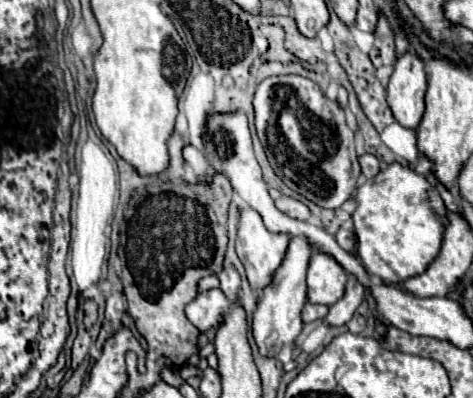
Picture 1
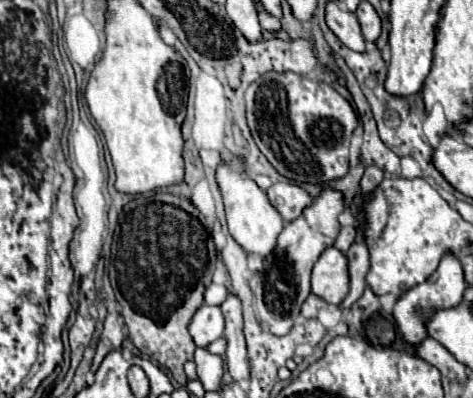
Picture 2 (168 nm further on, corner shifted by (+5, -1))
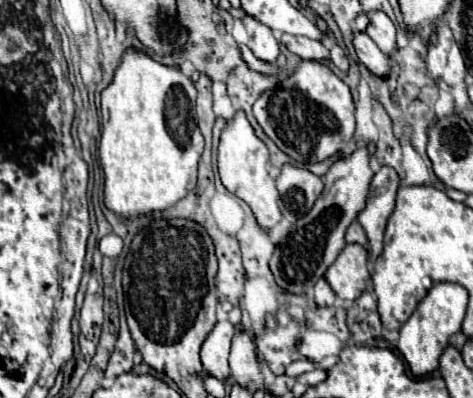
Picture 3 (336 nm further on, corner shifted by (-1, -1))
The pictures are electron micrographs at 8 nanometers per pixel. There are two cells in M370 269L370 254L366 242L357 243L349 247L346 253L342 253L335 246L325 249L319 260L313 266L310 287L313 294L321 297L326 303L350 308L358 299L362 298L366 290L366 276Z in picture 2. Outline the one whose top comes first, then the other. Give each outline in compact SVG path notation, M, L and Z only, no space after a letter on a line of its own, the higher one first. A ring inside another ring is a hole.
M366 242L357 243L346 251L348 271L350 276L350 290L341 302L341 308L350 308L358 299L362 298L366 290L366 276L370 269L370 254Z
M335 246L325 249L313 266L310 287L313 294L326 303L341 306L350 290L346 253Z

